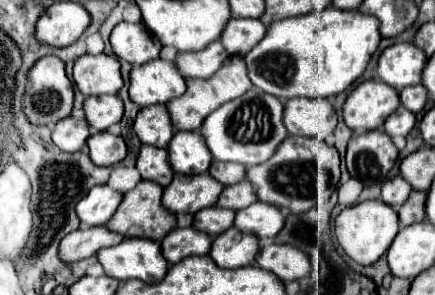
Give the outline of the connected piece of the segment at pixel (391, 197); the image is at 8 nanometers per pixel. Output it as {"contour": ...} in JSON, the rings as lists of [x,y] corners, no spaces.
{"contour":[[[395,176],[395,178],[383,182],[383,188],[381,188],[381,200],[383,200],[385,204],[397,208],[397,206],[401,206],[401,204],[407,200],[409,192],[411,192],[409,184],[407,184],[401,176]]]}

